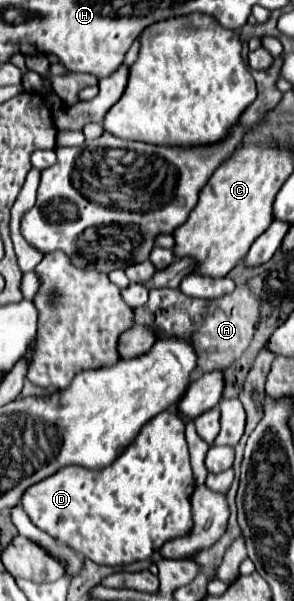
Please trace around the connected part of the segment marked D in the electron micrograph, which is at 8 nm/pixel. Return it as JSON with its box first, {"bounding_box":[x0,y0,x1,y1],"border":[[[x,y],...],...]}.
{"bounding_box":[22,409,194,565],"border":[[[166,409],[140,429],[138,437],[110,467],[102,471],[62,467],[58,475],[50,475],[50,479],[44,479],[26,491],[22,497],[22,509],[28,513],[36,527],[70,545],[82,557],[98,565],[128,565],[152,557],[152,553],[158,551],[166,541],[184,537],[192,531],[194,521],[190,495],[194,493],[194,487],[188,445],[184,439],[184,421],[176,409]]]}

